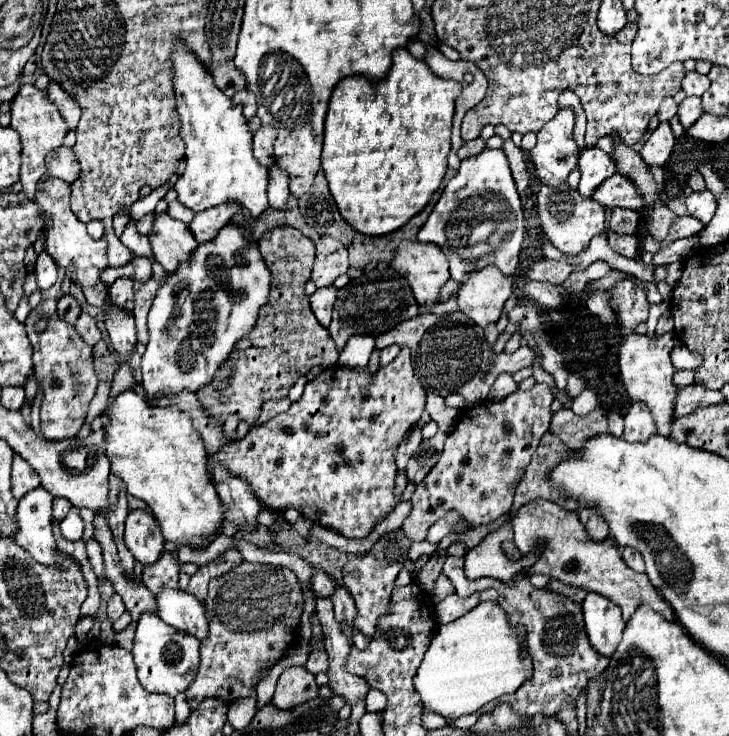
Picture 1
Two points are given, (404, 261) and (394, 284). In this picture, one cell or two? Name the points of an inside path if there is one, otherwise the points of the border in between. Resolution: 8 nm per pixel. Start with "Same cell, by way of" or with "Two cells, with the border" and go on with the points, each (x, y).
Two cells, with the border (390, 267), (399, 271), (400, 275), (403, 275), (408, 280), (415, 300), (422, 309)

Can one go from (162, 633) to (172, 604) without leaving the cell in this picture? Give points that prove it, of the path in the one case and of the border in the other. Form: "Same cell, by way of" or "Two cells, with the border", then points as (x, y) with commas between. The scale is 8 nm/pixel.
Two cells, with the border (158, 615), (169, 626), (176, 628), (179, 632), (195, 636), (200, 641)

